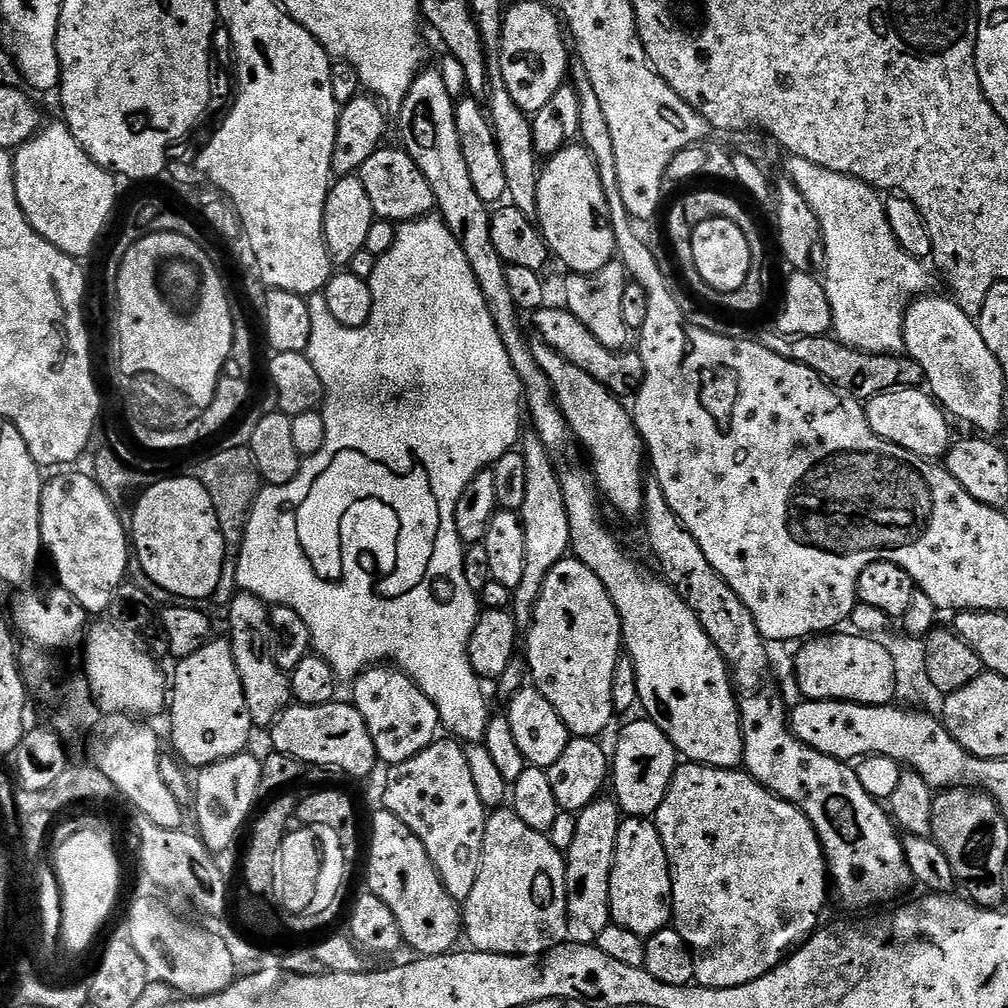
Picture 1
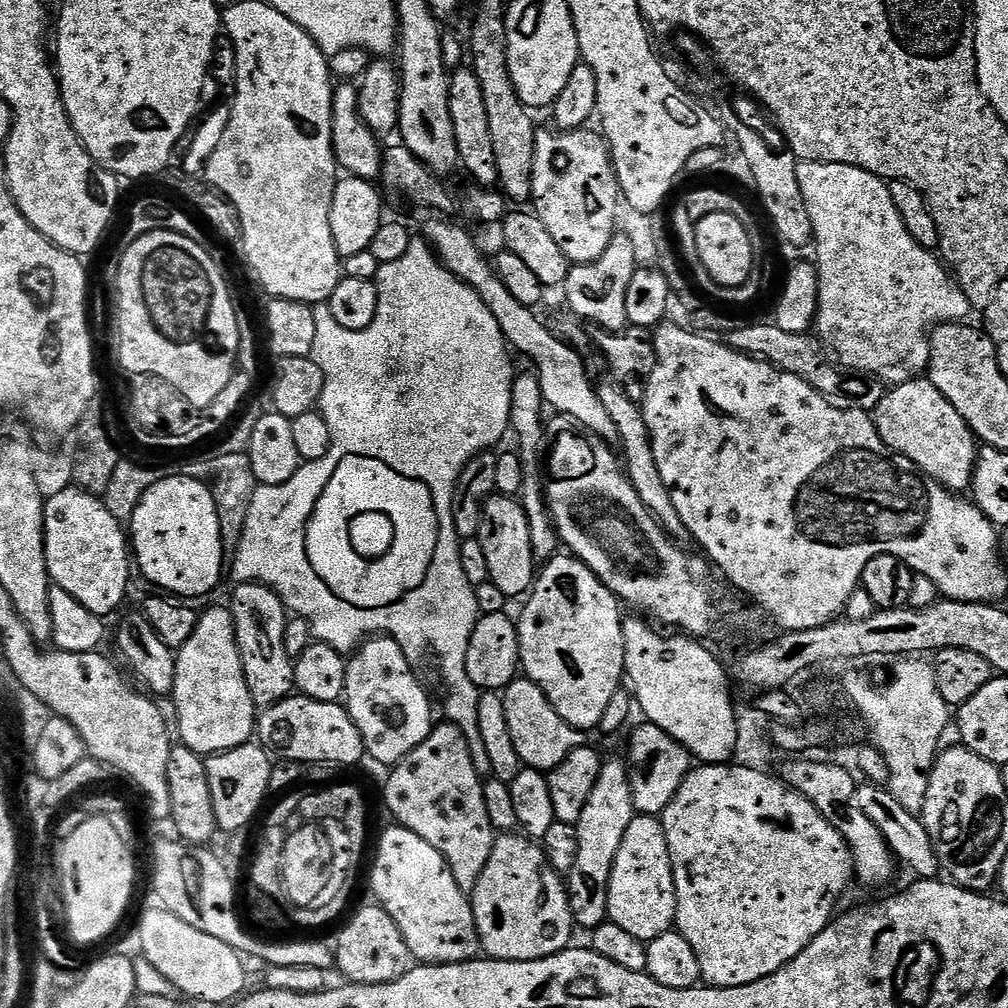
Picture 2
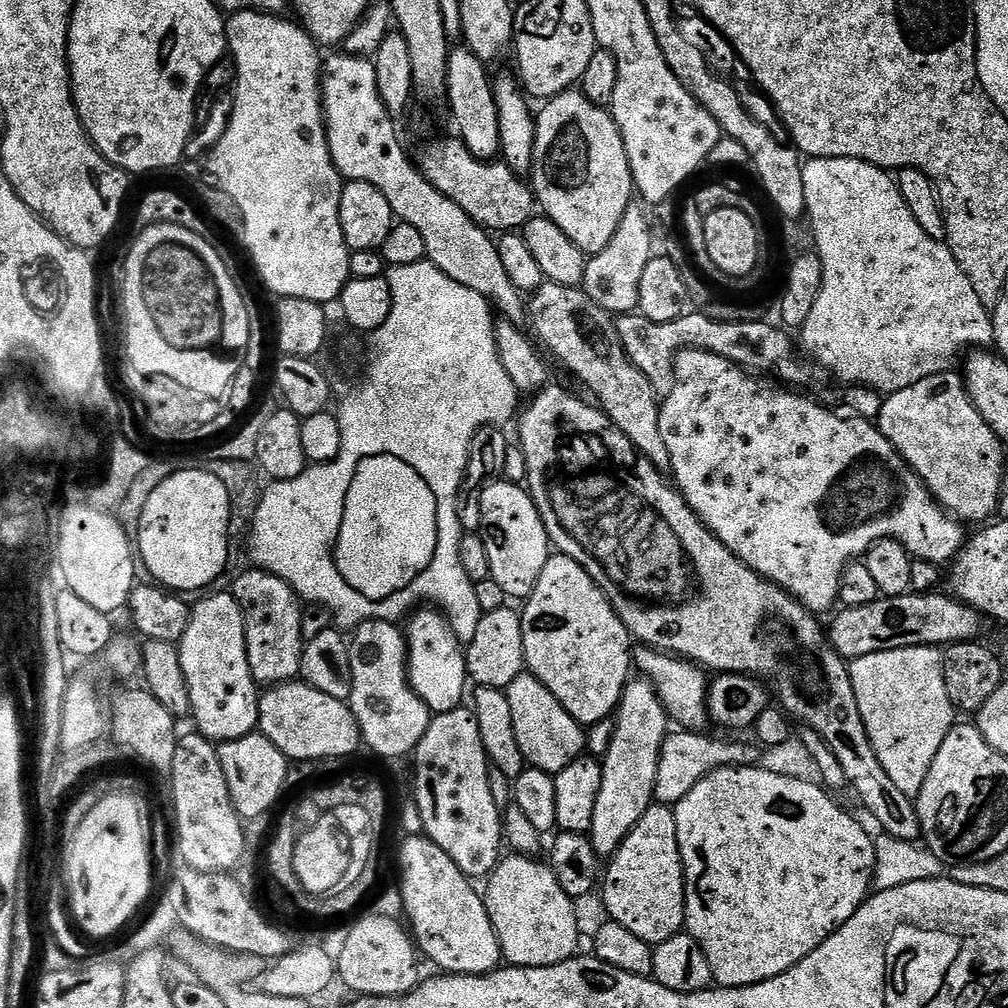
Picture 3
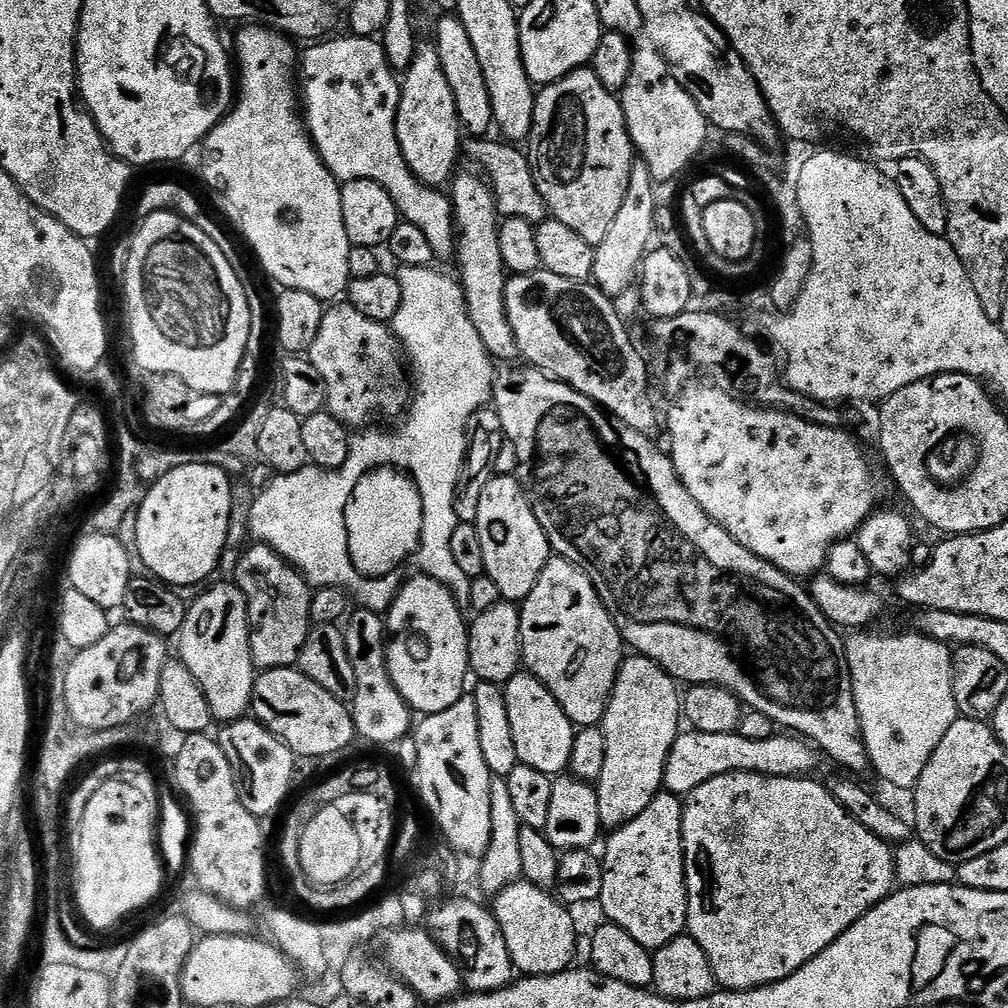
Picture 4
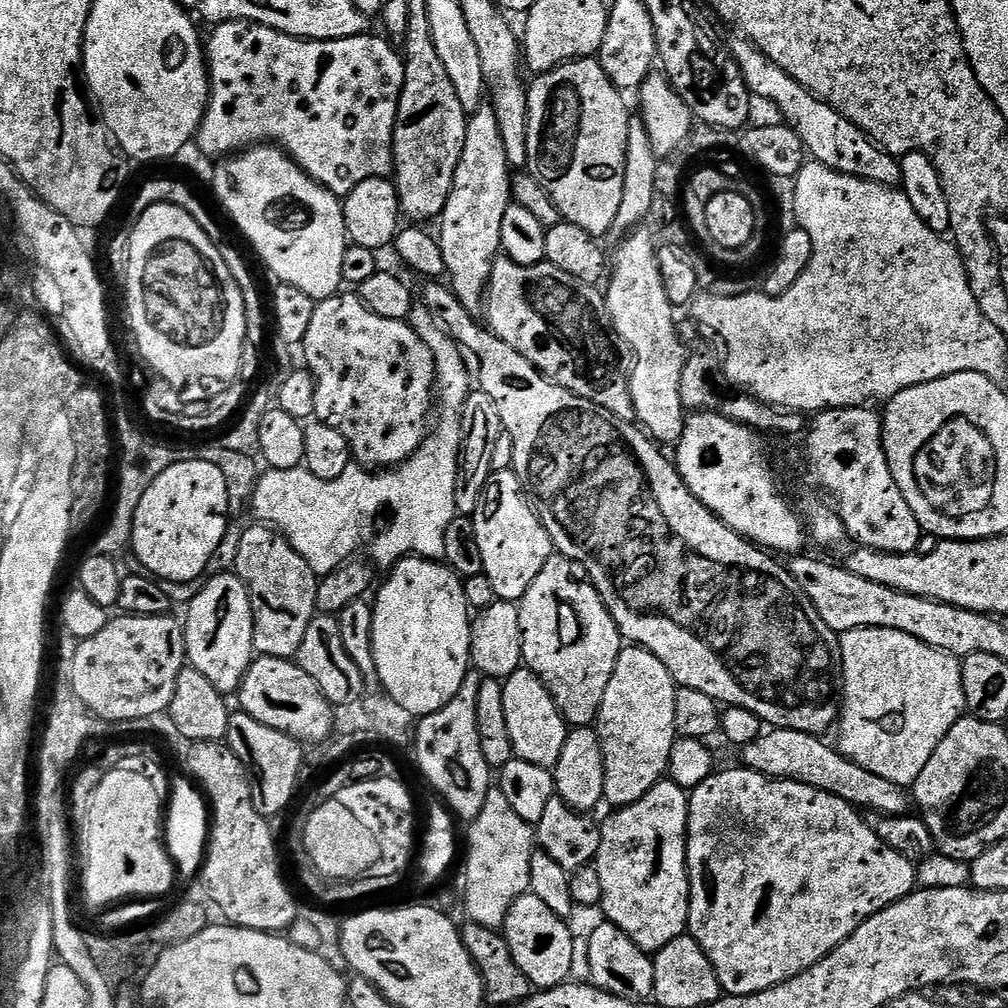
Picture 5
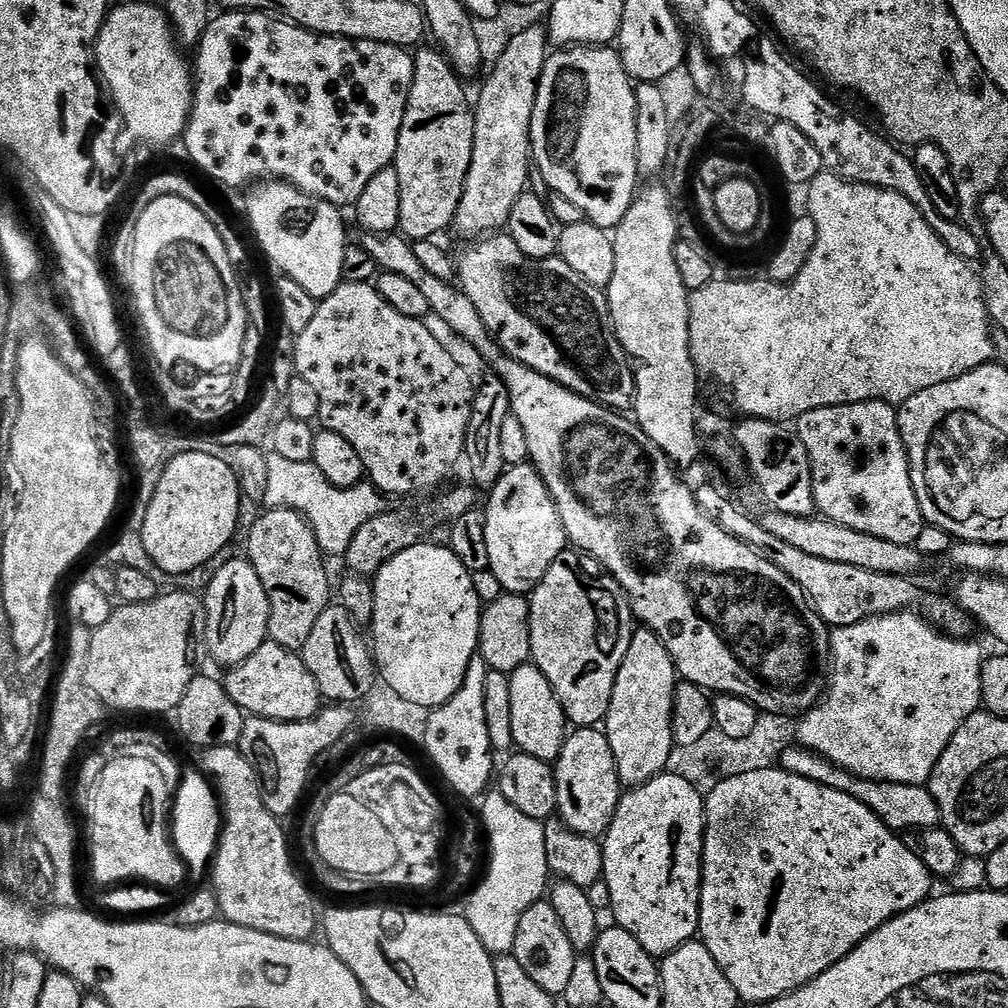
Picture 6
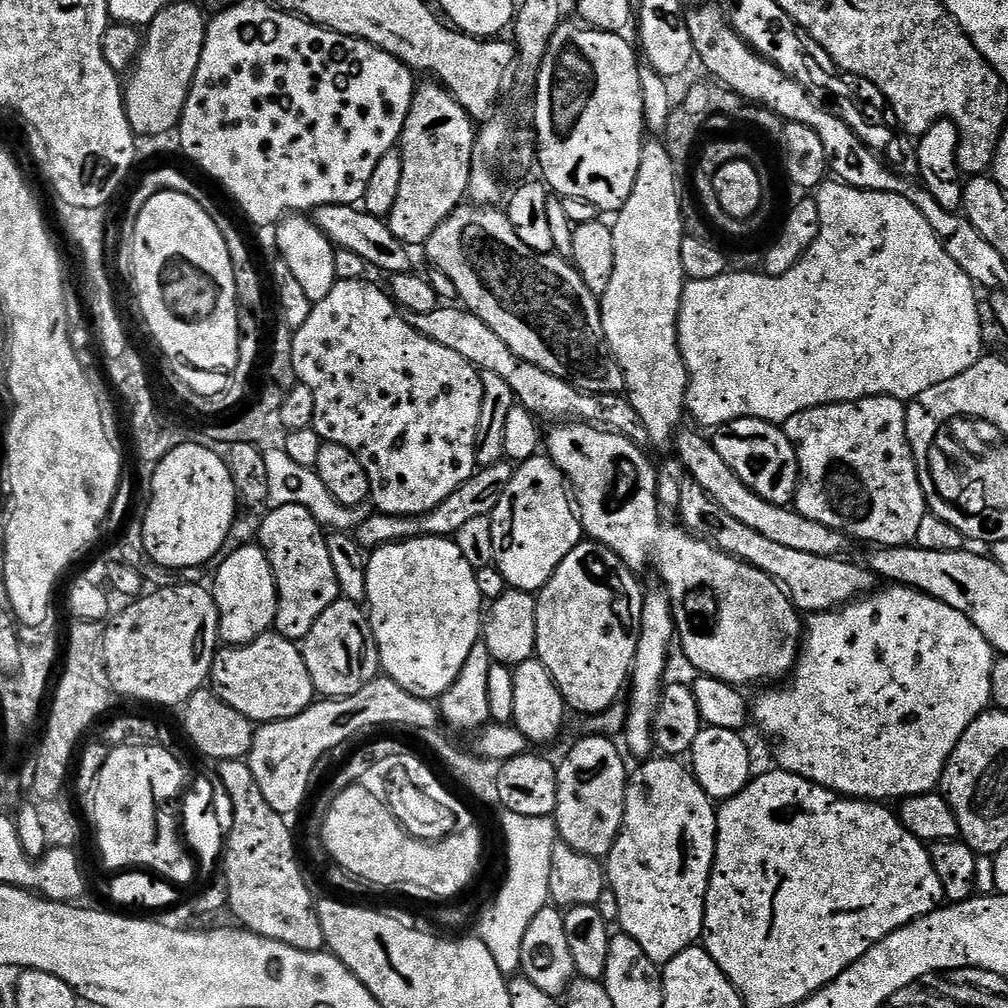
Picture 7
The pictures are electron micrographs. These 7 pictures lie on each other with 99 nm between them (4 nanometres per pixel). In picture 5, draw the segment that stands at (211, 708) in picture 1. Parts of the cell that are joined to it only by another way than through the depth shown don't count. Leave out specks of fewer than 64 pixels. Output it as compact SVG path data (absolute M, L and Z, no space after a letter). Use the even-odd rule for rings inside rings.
M222 572L211 577L212 581L197 594L192 600L192 605L188 608L188 620L183 621L184 637L188 646L187 663L191 667L198 669L219 692L225 694L239 693L240 683L244 681L244 676L248 672L248 667L252 665L254 659L254 622L256 617L252 610L252 596L248 592L248 587L239 576L232 572Z

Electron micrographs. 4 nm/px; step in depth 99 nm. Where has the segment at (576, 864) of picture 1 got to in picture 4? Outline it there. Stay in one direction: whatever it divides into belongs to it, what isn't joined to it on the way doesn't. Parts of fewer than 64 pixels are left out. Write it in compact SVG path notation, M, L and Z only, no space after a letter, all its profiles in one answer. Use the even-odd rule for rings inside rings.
M632 654L621 664L602 721L606 763L594 784L601 829L615 830L638 818L664 788L666 758L682 731L682 692L676 688L677 681L650 658Z

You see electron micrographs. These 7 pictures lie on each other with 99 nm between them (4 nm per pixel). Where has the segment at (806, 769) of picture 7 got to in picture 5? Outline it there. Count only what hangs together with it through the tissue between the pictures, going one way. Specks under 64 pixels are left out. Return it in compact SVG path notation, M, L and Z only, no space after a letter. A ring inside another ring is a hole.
M859 628L840 636L840 653L844 659L844 703L840 710L838 751L846 759L861 764L870 774L886 778L900 788L911 789L926 762L938 750L938 742L965 715L968 703L962 684L961 661L949 652L926 646L902 630Z

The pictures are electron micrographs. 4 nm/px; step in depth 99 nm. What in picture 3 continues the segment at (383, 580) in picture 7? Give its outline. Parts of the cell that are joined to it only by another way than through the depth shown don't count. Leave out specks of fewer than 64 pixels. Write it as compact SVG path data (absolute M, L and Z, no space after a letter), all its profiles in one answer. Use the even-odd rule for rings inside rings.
M428 606L423 608L417 609L407 621L408 680L412 689L426 702L429 711L440 715L461 707L465 701L468 687L467 657L447 617L437 609Z

